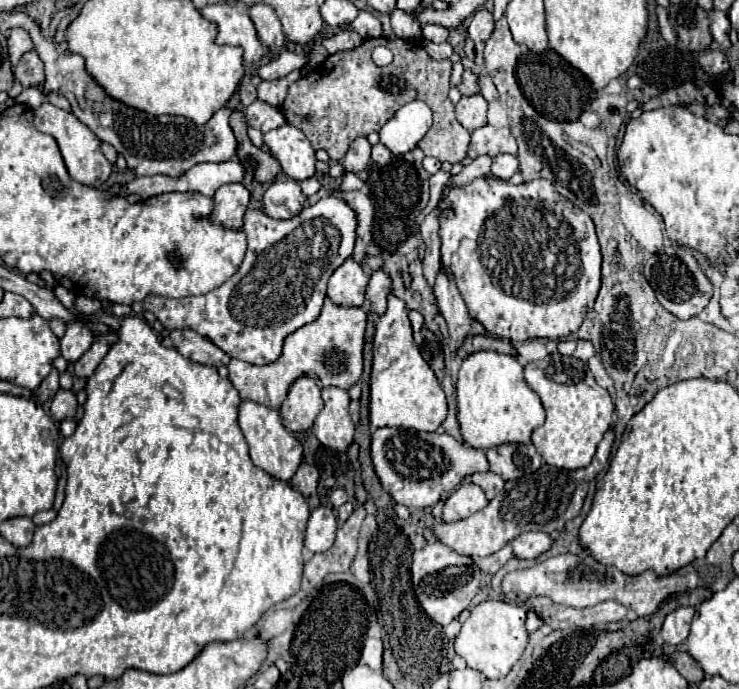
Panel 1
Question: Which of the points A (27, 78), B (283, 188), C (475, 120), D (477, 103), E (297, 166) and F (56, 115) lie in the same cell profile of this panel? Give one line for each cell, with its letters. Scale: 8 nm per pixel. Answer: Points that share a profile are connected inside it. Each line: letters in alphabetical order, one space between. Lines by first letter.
A
B
C D
E
F

